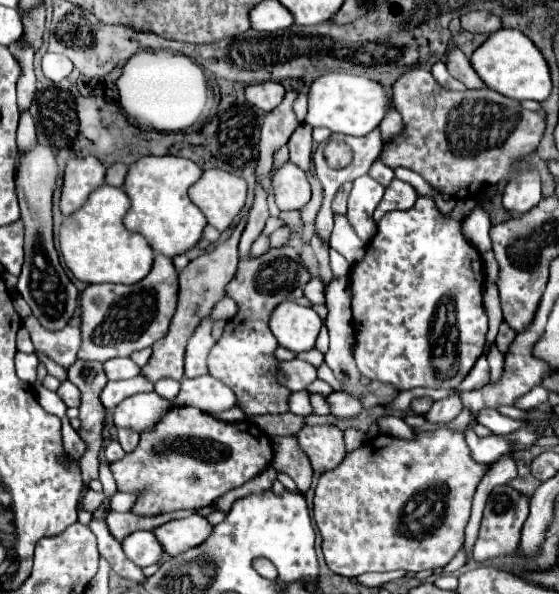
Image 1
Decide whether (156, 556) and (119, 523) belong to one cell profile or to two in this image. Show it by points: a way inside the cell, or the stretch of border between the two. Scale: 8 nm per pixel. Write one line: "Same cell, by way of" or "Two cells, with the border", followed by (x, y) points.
Two cells, with the border (121, 543), (122, 540), (124, 540), (124, 538), (130, 537), (130, 534), (138, 533), (139, 531), (154, 531)

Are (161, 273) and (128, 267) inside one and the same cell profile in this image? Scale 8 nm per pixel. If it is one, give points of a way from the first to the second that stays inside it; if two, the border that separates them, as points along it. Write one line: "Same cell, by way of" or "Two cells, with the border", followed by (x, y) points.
Two cells, with the border (88, 284), (137, 284), (152, 271), (156, 253)

